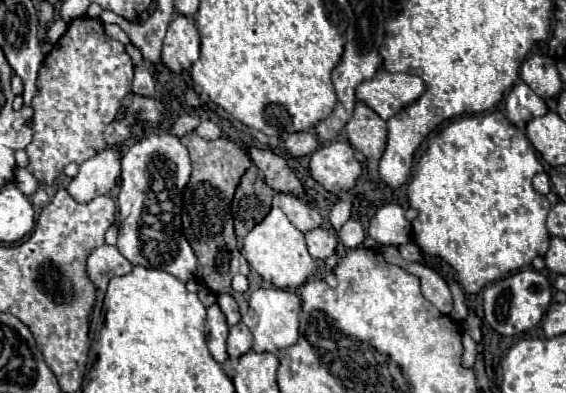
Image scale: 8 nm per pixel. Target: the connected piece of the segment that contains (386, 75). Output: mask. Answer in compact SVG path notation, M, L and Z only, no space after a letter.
M379 71L373 79L363 81L357 87L357 99L387 121L403 107L415 103L425 93L425 89L425 81L417 75Z

